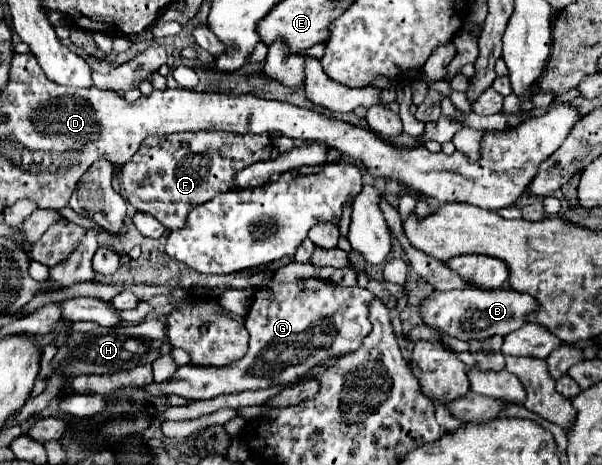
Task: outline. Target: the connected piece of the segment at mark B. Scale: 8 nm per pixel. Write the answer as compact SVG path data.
M460 289L460 291L432 291L420 301L420 317L432 327L440 329L450 337L472 341L472 339L488 339L494 335L506 337L508 333L520 329L526 323L530 311L536 309L536 301L526 293L516 293L512 289Z

